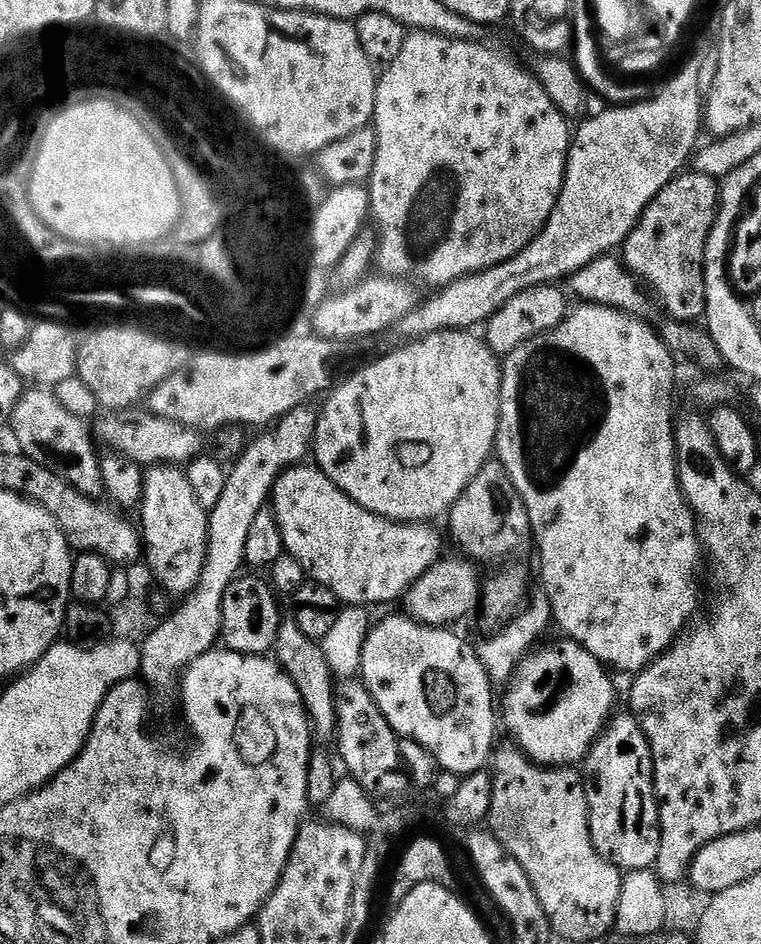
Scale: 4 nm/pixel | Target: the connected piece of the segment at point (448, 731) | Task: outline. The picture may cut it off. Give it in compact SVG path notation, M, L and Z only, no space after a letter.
M399 615L386 617L377 628L375 625L369 631L363 648L361 679L397 737L411 738L427 748L441 769L467 773L481 763L480 748L486 742L486 735L498 730L495 723L498 712L492 709L494 684L473 645L468 645L458 633L452 632L456 630L448 626L420 624L407 615Z

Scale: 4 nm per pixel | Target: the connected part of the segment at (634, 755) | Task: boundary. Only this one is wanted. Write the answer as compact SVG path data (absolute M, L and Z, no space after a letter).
M611 717L604 731L588 749L586 765L592 771L591 792L588 797L588 815L592 821L592 841L596 849L611 858L621 869L651 869L658 858L660 845L660 801L656 798L656 762L652 759L652 741L637 717Z

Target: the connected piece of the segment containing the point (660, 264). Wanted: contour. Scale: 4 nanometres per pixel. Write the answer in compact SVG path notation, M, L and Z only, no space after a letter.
M677 175L648 203L622 245L622 263L656 291L673 321L696 322L703 317L706 306L704 244L718 204L718 184L711 176L684 175Z

